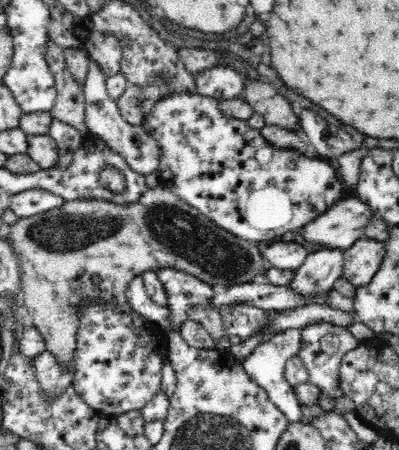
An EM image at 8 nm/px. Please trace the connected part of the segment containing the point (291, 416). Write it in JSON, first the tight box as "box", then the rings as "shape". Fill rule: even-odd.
{"box":[239,328,306,424],"shape":[[[290,328],[276,334],[267,342],[256,345],[252,349],[252,353],[248,357],[239,360],[239,362],[248,378],[266,391],[270,402],[288,418],[289,423],[302,422],[302,424],[306,424],[300,412],[300,404],[298,404],[298,398],[295,394],[295,386],[290,385],[285,376],[286,362],[291,357],[298,356],[299,347],[300,328]]]}

